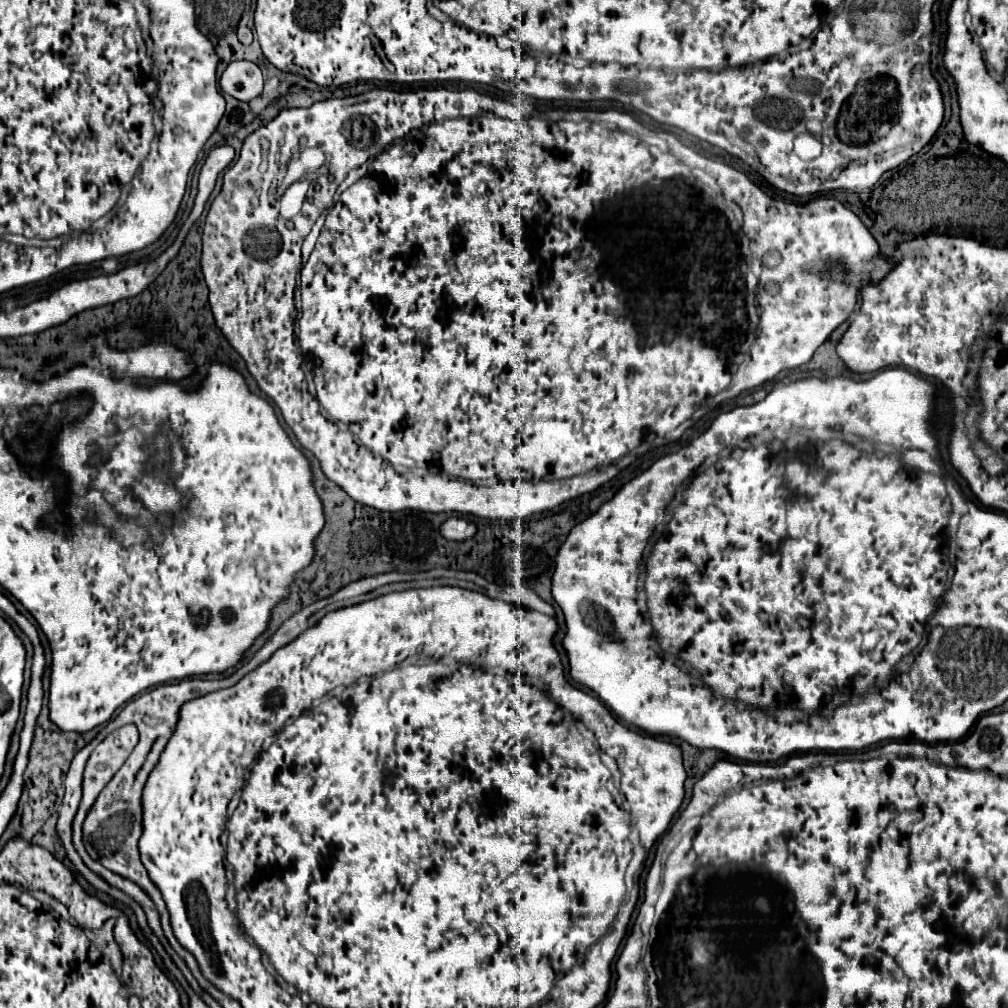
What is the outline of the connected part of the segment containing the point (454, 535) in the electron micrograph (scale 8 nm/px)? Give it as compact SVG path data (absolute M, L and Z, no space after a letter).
M452 516L440 524L440 534L446 540L468 540L476 534L476 526L460 516Z

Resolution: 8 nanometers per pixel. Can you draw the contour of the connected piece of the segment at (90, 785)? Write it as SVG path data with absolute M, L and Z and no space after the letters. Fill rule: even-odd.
M126 724L112 734L108 734L90 754L84 778L82 778L82 798L78 810L88 812L92 800L96 800L96 794L106 786L106 782L112 778L112 774L126 762L128 754L134 750L138 742L138 730L134 724Z

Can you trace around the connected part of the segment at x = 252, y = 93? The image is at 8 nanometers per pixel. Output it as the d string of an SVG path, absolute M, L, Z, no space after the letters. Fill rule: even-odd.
M240 60L230 62L218 80L224 94L234 96L240 102L250 102L262 92L262 72L254 62Z

